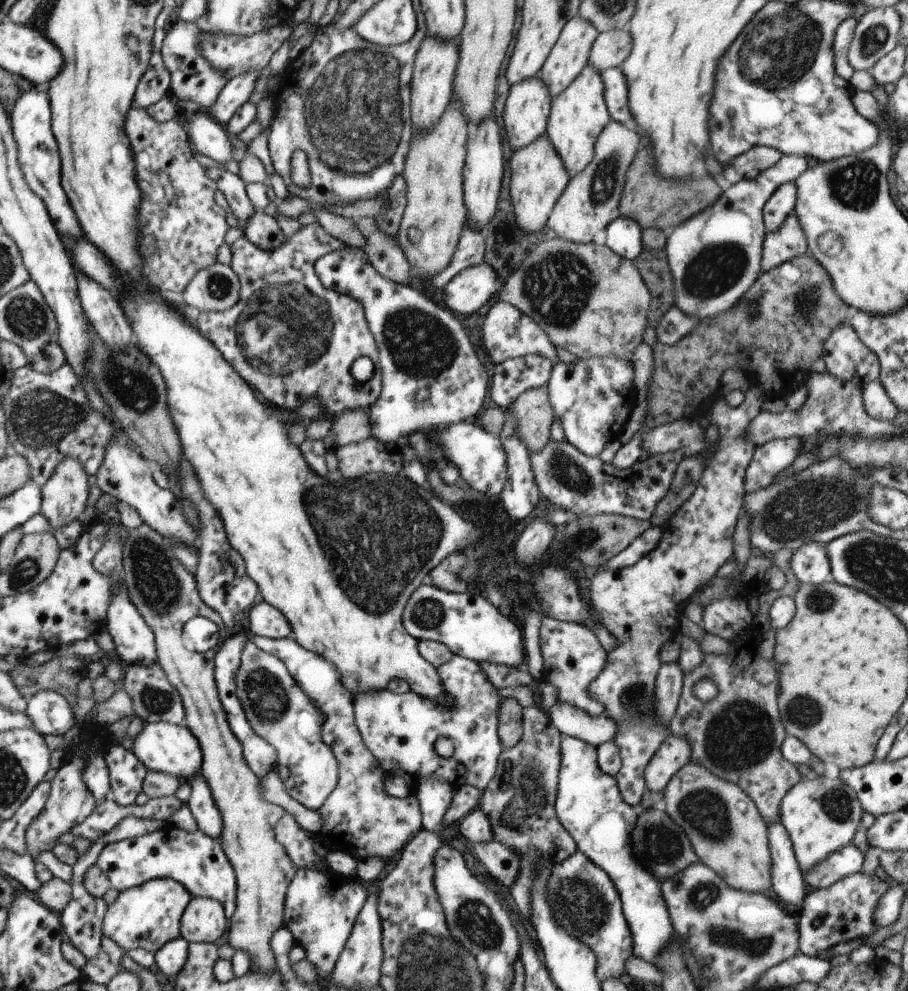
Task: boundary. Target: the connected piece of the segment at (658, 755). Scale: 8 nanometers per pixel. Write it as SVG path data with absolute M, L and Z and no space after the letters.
M667 734L667 740L659 746L659 750L653 754L653 758L647 762L643 780L645 780L645 792L651 794L663 794L669 780L683 768L685 764L691 764L691 752L685 740Z

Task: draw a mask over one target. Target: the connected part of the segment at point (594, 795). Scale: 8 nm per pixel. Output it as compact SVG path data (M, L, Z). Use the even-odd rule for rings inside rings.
M563 736L555 800L557 822L571 836L577 852L581 852L589 862L605 872L615 892L619 894L619 902L623 904L621 912L631 932L633 954L651 962L655 960L655 952L659 952L675 936L675 932L669 922L667 906L661 898L661 884L653 880L649 872L639 868L629 856L627 836L635 824L637 814L639 808L631 808L621 800L615 778L605 776L599 770L597 748L587 746L577 738Z

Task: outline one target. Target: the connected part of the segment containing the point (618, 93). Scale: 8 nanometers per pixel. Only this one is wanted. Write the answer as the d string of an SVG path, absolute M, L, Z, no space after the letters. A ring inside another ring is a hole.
M607 68L607 70L597 70L601 84L603 84L603 102L607 108L607 114L611 120L625 124L631 116L625 104L625 80L619 68Z

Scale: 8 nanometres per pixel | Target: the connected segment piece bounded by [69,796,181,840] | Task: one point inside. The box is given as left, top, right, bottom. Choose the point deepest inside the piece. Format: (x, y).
(107, 813)

